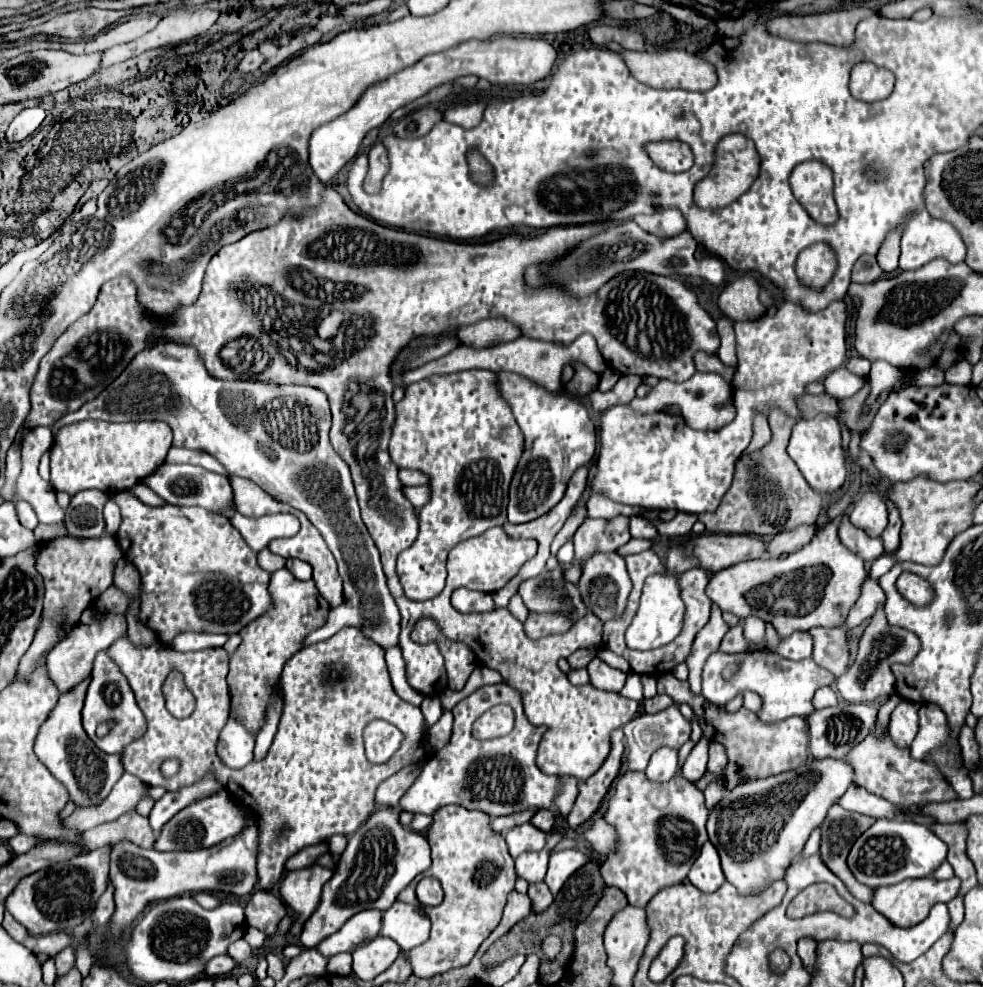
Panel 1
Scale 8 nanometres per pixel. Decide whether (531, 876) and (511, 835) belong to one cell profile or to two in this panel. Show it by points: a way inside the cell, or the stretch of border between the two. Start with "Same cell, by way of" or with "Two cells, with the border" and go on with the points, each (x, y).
Two cells, with the border (515, 859), (524, 852), (540, 851), (546, 845), (547, 833)

